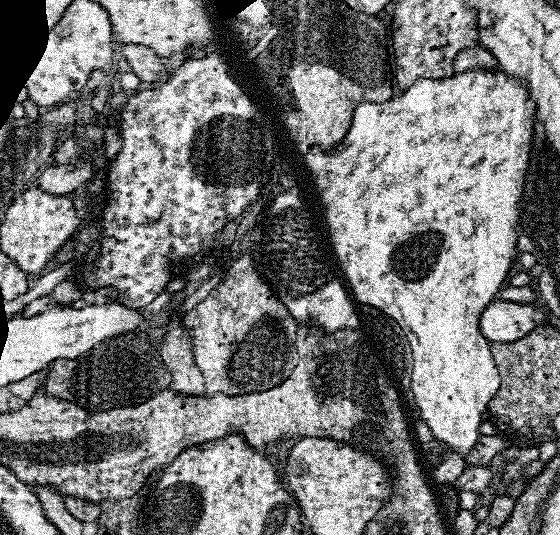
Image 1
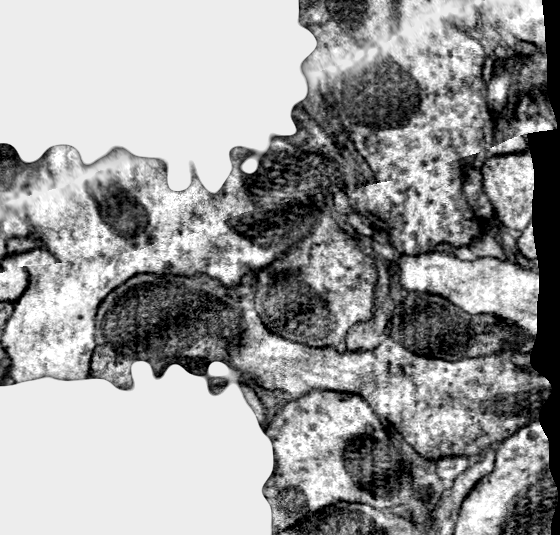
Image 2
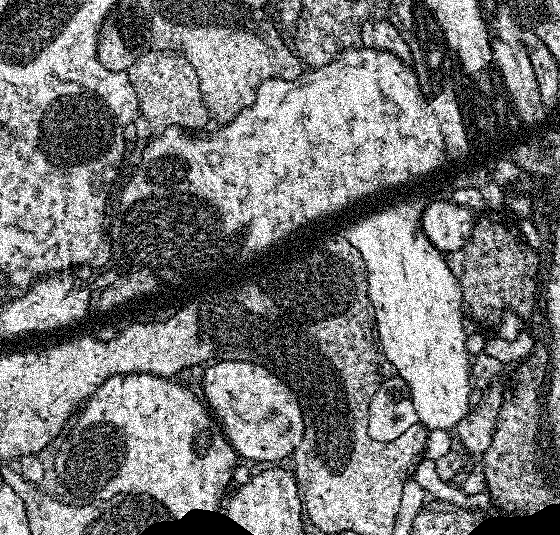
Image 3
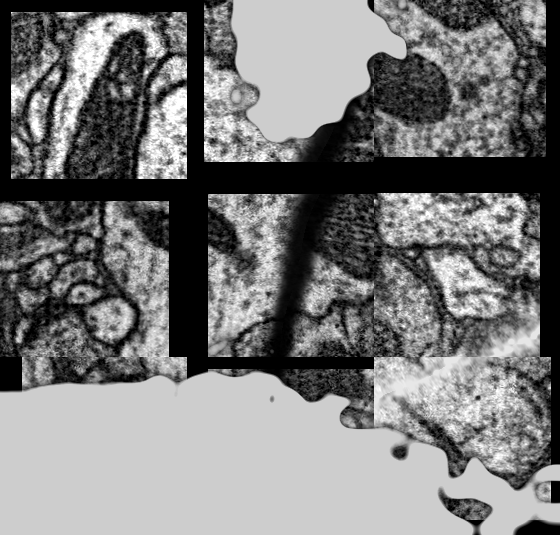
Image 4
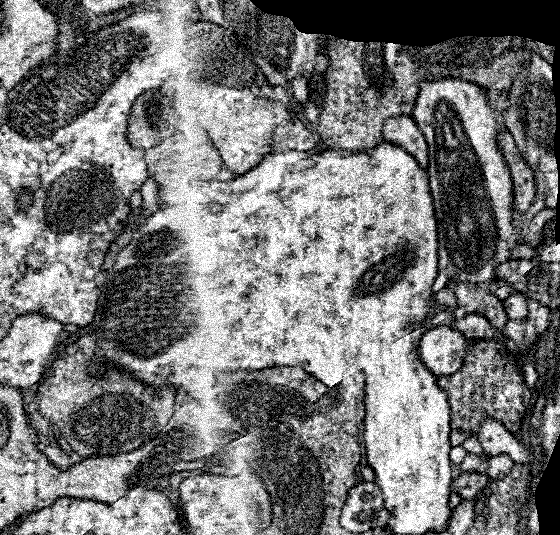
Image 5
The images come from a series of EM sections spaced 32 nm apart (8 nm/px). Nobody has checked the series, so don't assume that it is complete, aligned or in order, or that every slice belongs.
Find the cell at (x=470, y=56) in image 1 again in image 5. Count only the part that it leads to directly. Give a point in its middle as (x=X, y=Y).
(x=401, y=131)

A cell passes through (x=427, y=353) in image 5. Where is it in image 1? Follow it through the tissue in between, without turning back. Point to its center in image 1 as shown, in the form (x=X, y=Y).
(x=502, y=322)

